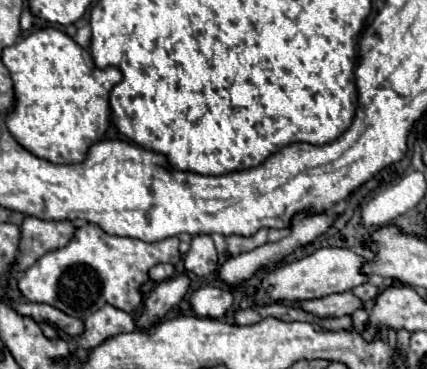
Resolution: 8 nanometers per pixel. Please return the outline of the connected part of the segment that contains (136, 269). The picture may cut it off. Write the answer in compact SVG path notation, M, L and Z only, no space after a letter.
M80 225L72 239L54 251L44 253L32 267L24 271L18 281L20 293L32 303L48 303L66 315L86 319L104 303L112 303L122 311L134 313L142 305L138 287L148 281L150 267L158 263L176 265L182 257L178 253L178 237L168 237L156 243L146 243L132 237L114 237L100 227Z

